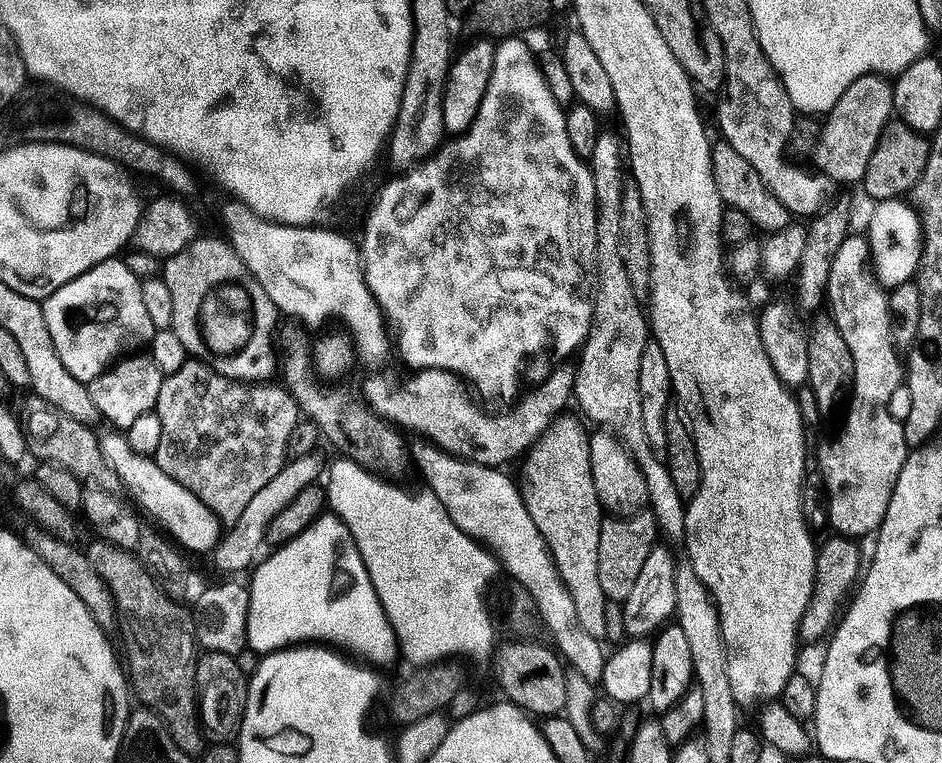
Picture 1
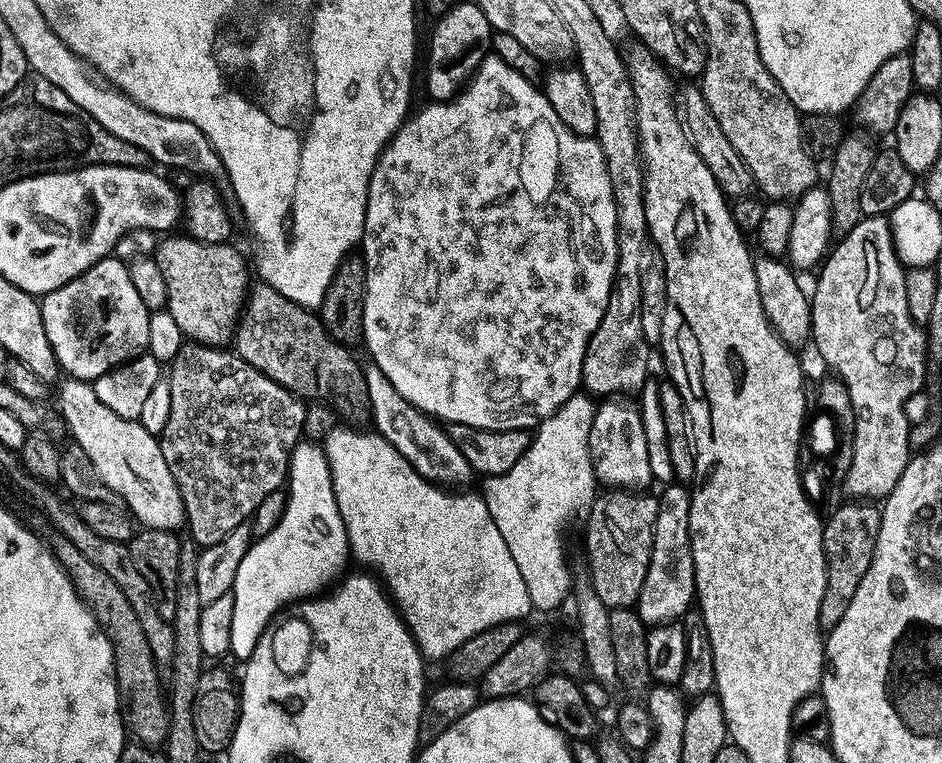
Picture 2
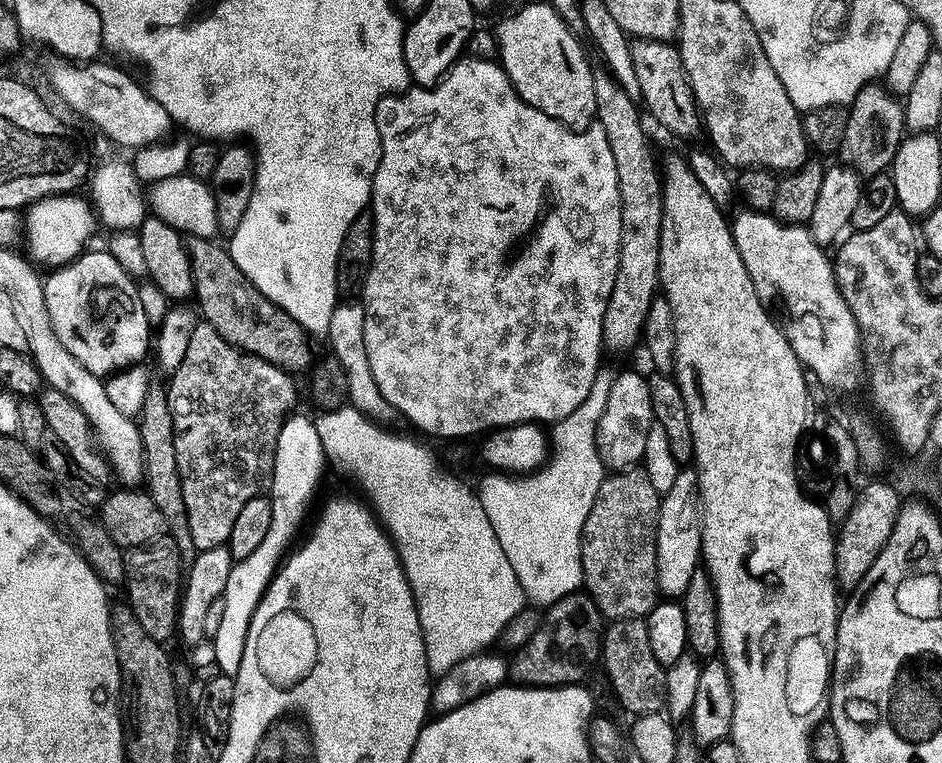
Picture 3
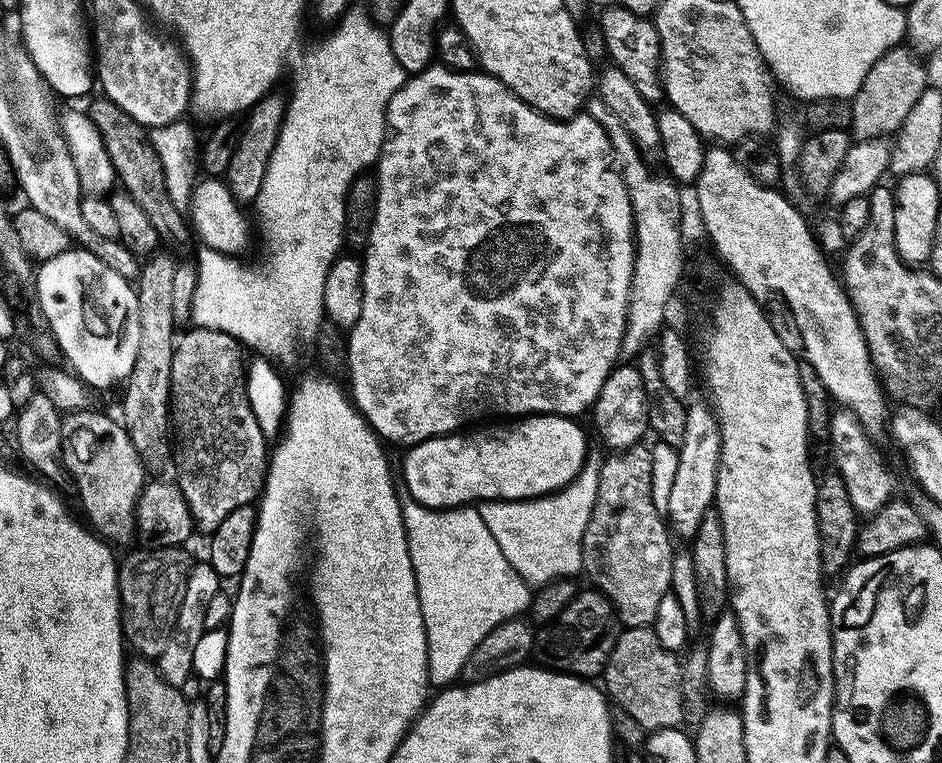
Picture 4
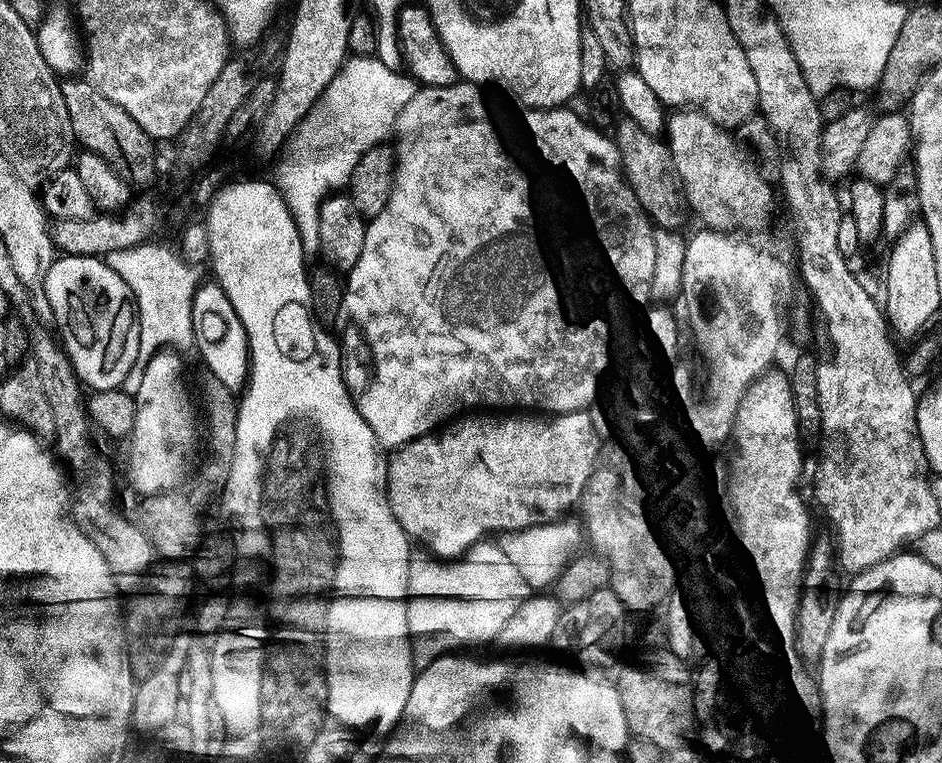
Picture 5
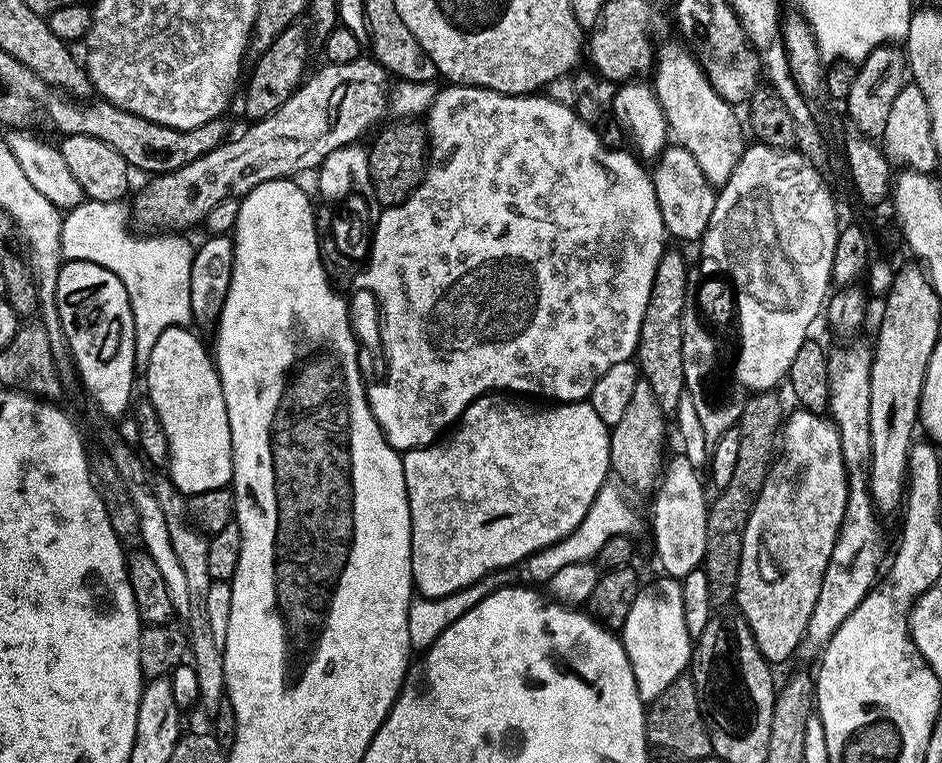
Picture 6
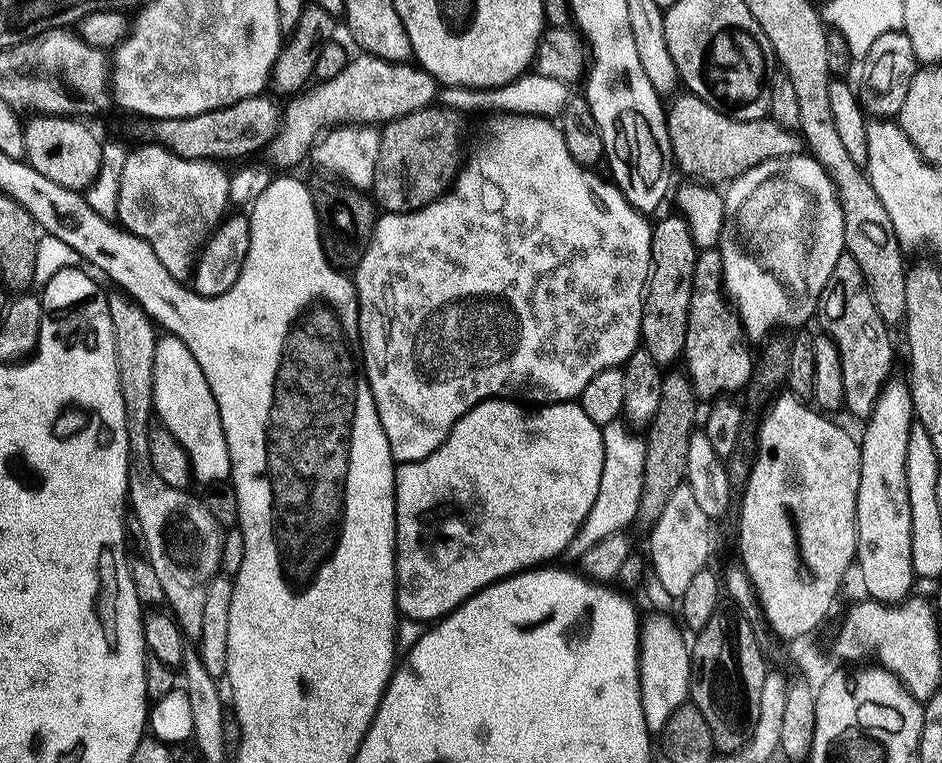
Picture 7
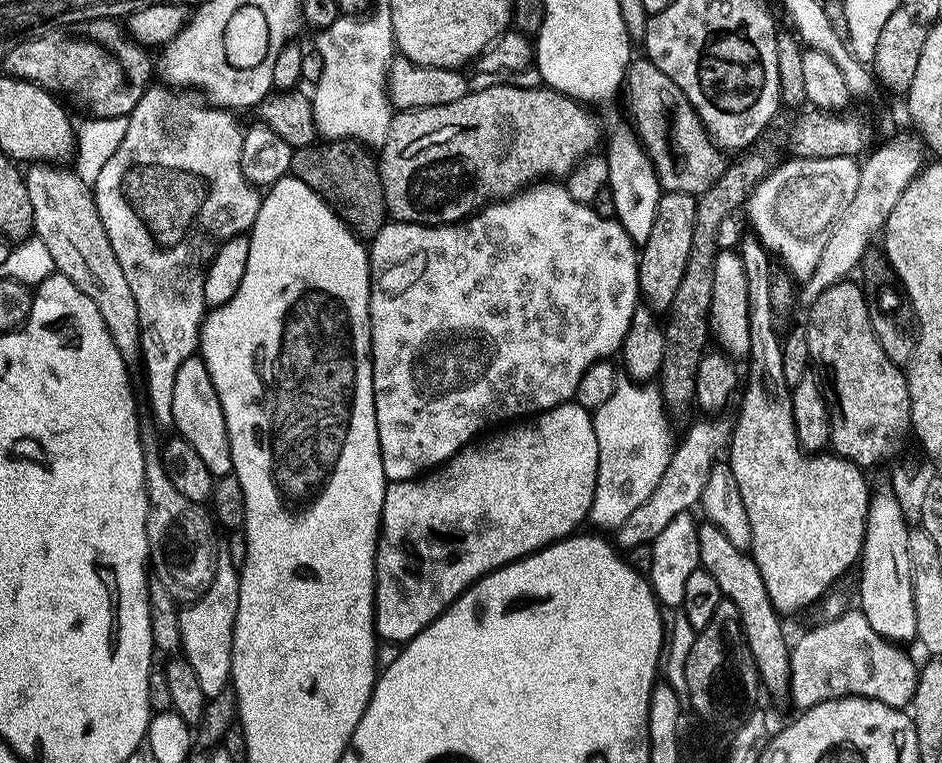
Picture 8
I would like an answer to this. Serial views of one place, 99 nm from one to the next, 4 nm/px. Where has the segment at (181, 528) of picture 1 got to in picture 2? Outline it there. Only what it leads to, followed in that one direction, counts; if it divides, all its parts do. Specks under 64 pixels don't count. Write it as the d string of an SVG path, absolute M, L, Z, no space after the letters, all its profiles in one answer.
M68 378L59 385L59 388L61 408L59 411L62 413L67 431L70 434L72 432L77 442L80 443L77 444L79 451L84 452L90 458L90 462L94 462L94 470L98 470L103 487L114 490L114 494L120 496L123 507L145 529L154 532L179 533L184 520L189 519L188 509L184 506L178 482L174 482L174 474L170 474L170 466L166 466L166 454L162 454L158 436L151 433L150 430L144 429L139 420L118 418L118 414L114 414L114 410L102 406L95 387L89 381Z

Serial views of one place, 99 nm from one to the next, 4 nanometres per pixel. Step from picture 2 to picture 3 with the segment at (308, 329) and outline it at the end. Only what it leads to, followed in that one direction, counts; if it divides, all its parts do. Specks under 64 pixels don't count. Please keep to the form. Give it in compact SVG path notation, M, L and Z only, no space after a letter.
M192 238L187 241L188 256L192 260L192 278L196 281L195 295L198 300L200 296L198 308L203 319L239 352L270 362L275 368L283 368L289 374L297 374L304 367L307 369L313 363L312 352L308 349L308 333L298 326L298 322L294 322L294 318L290 318L290 314L283 312L253 284L249 284L242 270L238 270L232 261L231 251L218 245L211 240Z

